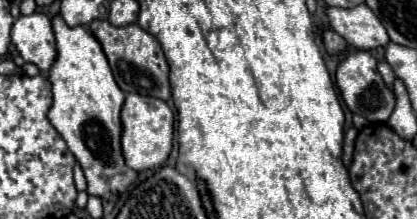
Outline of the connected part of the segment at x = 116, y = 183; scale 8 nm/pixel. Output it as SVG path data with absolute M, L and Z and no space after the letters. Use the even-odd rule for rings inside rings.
M57 16L53 20L53 30L57 40L57 60L49 70L53 90L49 120L83 168L87 178L87 194L101 200L113 200L137 180L137 172L125 164L121 150L121 108L125 102L125 92L119 90L103 48L93 38L89 28L69 28L61 16Z

